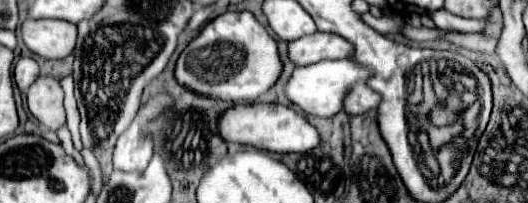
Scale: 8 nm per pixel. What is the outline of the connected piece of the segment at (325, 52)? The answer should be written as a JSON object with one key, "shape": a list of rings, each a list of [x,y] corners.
{"shape":[[[317,31],[313,35],[289,43],[289,59],[295,65],[313,65],[323,59],[347,59],[353,53],[355,47],[347,39],[323,31]]]}

